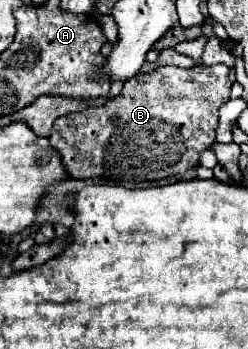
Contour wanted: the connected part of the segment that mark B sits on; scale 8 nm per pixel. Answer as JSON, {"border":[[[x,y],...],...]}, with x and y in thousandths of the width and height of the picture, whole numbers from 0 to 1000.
{"border":[[[863,186],[863,192],[774,192],[774,198],[726,198],[726,192],[637,192],[637,198],[613,198],[597,209],[565,209],[548,226],[524,226],[492,266],[476,278],[452,278],[435,284],[427,301],[403,301],[403,307],[355,307],[339,312],[331,324],[282,324],[282,330],[258,330],[258,335],[234,335],[218,347],[218,364],[210,364],[210,381],[194,393],[202,415],[226,421],[242,456],[250,456],[250,473],[266,484],[266,496],[298,513],[355,513],[355,507],[411,507],[411,513],[444,513],[444,519],[524,519],[524,524],[548,524],[548,519],[653,519],[669,507],[694,507],[694,501],[734,501],[750,496],[758,484],[774,479],[798,479],[798,456],[806,456],[806,438],[823,427],[839,427],[855,410],[863,410],[863,375],[871,375],[871,358],[879,358],[879,312],[887,301],[919,284],[919,266],[927,266],[927,226],[919,226],[919,192],[911,186]]]}

